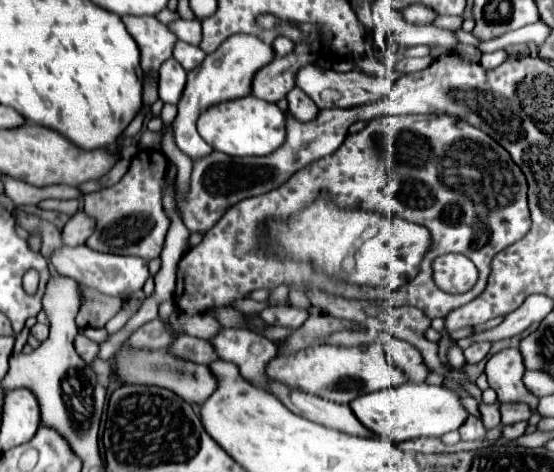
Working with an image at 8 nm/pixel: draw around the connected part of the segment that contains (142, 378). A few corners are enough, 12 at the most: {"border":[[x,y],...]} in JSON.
{"border":[[166,350],[118,354],[124,384],[168,388],[202,404],[216,388],[208,366]]}

